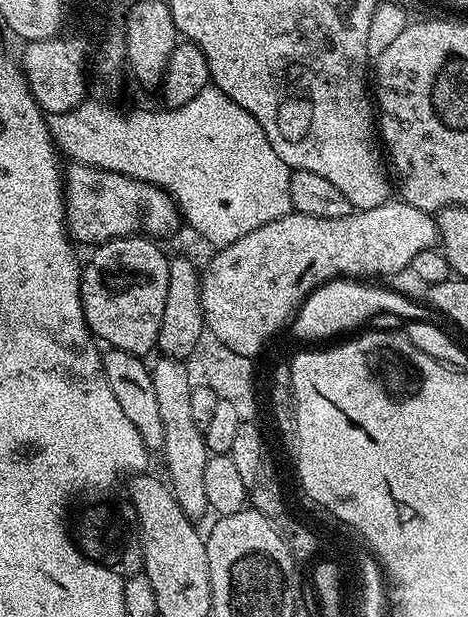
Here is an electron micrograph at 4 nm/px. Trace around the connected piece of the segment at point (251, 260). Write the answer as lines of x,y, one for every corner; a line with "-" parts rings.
388,200
385,204
381,204
377,208
369,208
368,210
355,210
349,216
341,216
333,220
321,220
317,216
305,216
304,214
290,213
284,218
273,220
269,224
261,224
261,228
253,228
253,232
249,232
249,236
241,236
241,240
237,240
233,244
222,247
218,251
219,254
211,263
208,264
207,270
202,271
199,287
201,288
201,300
203,301
203,320
206,329
213,336
217,336
217,340
224,342
229,348
233,348
233,352
244,354
246,358
254,359
255,354
259,354
263,350
263,345
282,328
292,321
293,315
302,305
316,286
320,286
331,279
338,279
342,276
344,279
356,280
385,280
390,274
399,274
402,270
406,271
410,267
413,256
417,256
426,250
433,250
439,246
439,229
432,215
426,214
421,208
413,208
413,204
402,200

